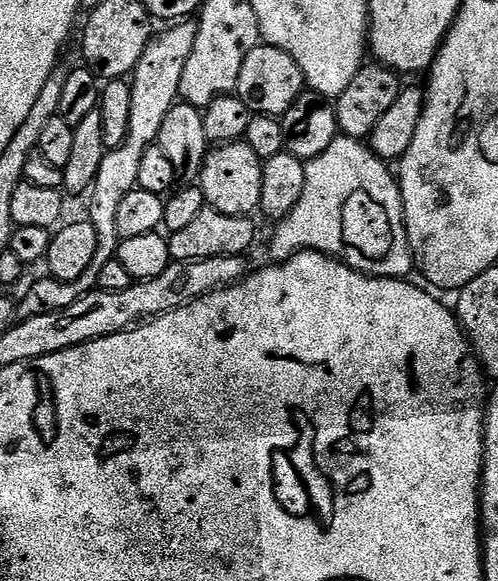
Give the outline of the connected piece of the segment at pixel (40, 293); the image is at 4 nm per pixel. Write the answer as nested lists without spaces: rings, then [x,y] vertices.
[[[185,18],[173,23],[164,33],[153,35],[152,41],[142,50],[142,58],[138,58],[138,66],[130,77],[130,130],[122,146],[109,148],[102,158],[102,166],[98,166],[98,178],[94,178],[88,200],[86,218],[94,226],[97,233],[97,253],[94,254],[92,272],[86,270],[81,278],[74,282],[64,283],[49,276],[42,276],[26,292],[23,298],[17,301],[16,317],[19,321],[41,317],[44,314],[57,313],[67,306],[72,306],[86,293],[95,291],[99,271],[107,262],[115,259],[118,236],[118,209],[120,203],[130,194],[130,190],[138,187],[138,169],[146,150],[150,150],[160,138],[162,122],[166,114],[180,100],[182,86],[182,70],[186,70],[186,61],[194,50],[194,38],[198,34],[198,23],[195,19]]]

